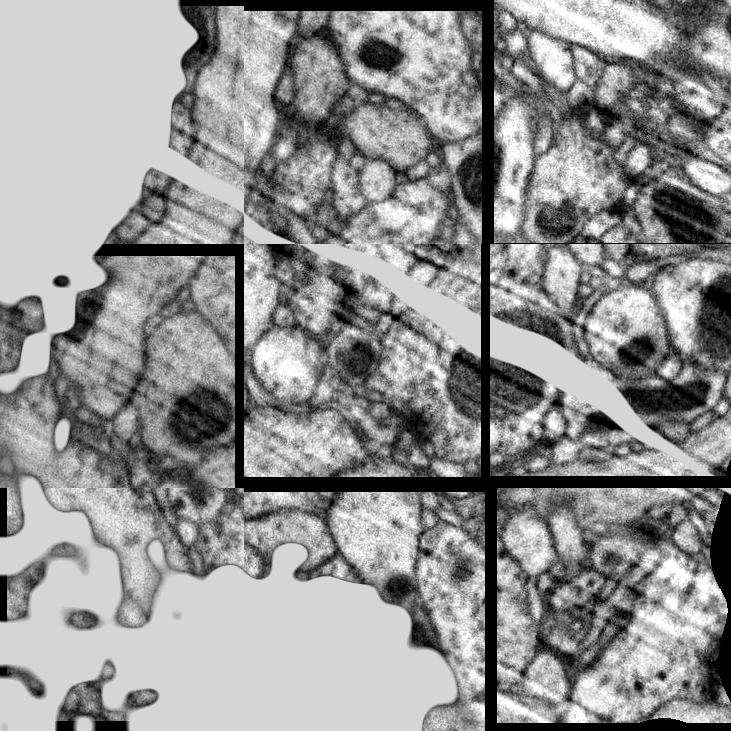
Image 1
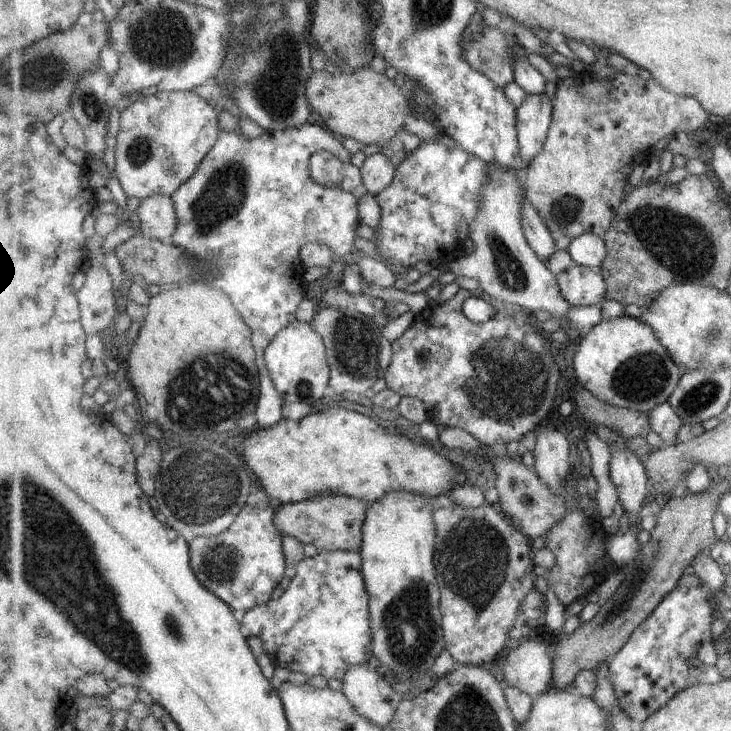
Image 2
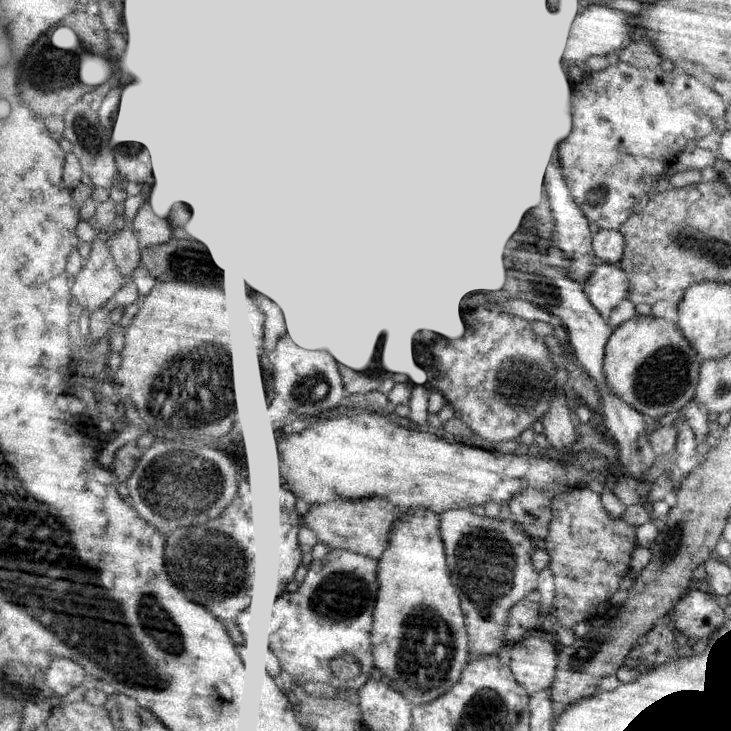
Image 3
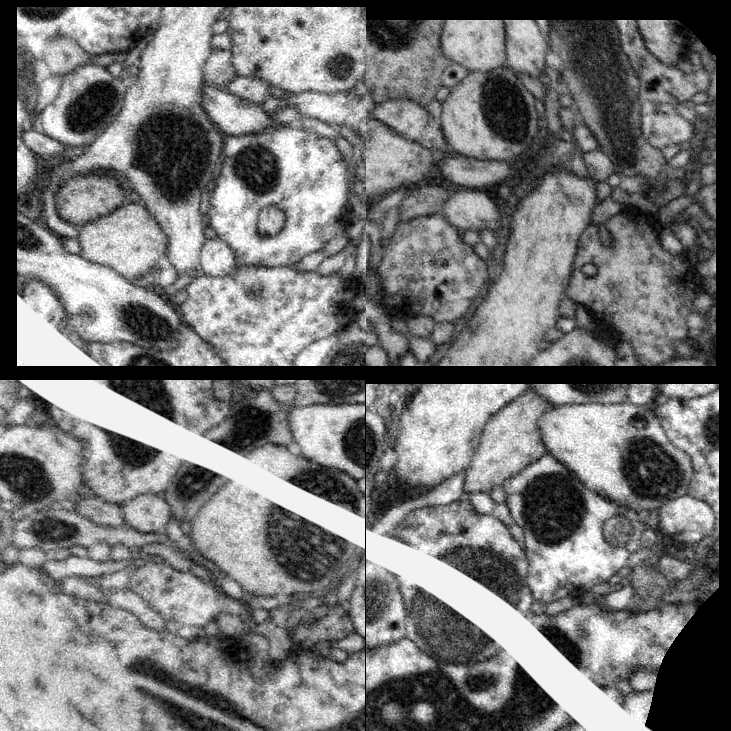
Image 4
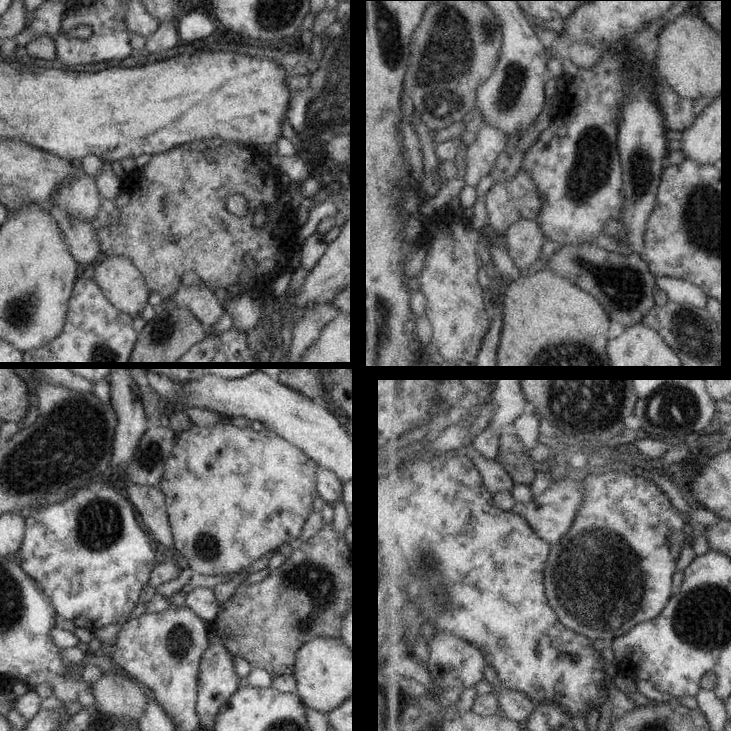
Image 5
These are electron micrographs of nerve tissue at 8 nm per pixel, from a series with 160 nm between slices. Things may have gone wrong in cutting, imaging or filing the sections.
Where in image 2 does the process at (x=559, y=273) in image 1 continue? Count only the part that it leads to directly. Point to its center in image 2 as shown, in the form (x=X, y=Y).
(x=542, y=241)

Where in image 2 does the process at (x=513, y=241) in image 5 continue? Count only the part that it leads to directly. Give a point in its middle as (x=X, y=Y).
(x=157, y=218)

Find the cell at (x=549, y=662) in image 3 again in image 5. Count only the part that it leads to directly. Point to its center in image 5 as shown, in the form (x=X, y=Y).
(x=127, y=287)

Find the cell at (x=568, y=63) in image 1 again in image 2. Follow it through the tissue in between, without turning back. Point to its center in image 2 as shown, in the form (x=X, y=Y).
(x=536, y=112)

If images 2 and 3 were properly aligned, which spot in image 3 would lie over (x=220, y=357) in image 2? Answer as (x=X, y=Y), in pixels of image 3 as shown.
(x=208, y=357)

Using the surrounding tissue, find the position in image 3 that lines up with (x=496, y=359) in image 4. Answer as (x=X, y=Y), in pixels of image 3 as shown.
(x=449, y=482)

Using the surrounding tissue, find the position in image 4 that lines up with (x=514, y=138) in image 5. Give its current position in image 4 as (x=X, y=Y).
(x=57, y=475)

